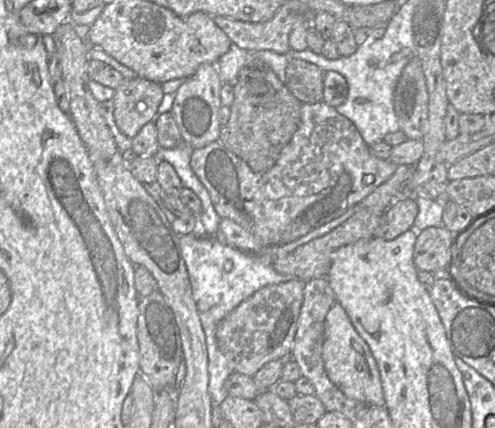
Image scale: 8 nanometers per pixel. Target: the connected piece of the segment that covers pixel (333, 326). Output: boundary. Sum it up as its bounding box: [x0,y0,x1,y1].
[322,302,385,406]

